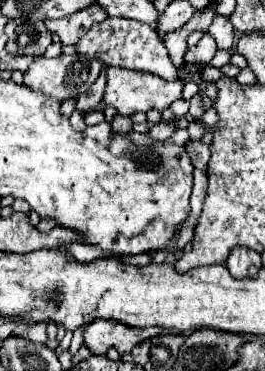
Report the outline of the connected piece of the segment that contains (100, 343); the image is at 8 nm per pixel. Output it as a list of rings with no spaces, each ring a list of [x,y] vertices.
[[[96,319],[96,323],[90,323],[84,331],[84,343],[88,345],[88,349],[94,355],[104,355],[110,347],[116,347],[118,353],[130,353],[136,345],[140,345],[142,341],[156,337],[164,333],[164,329],[160,327],[124,327],[124,323],[112,323],[110,319]]]

